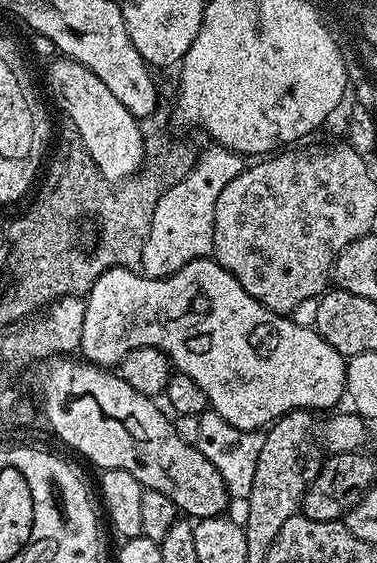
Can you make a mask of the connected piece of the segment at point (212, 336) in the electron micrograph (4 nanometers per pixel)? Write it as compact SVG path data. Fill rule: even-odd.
M213 259L193 261L184 267L180 267L180 271L176 271L167 277L148 277L141 272L134 272L124 268L105 269L96 279L94 286L91 287L88 296L85 298L85 305L80 353L89 364L114 367L122 362L124 355L128 355L128 351L132 351L136 347L158 349L168 358L171 366L177 372L188 375L188 379L194 380L197 386L200 387L200 391L204 391L207 406L219 413L232 427L245 430L265 430L273 425L278 418L283 417L285 413L290 413L293 409L309 409L311 411L326 409L325 411L330 411L337 406L334 404L338 400L343 400L346 393L347 358L337 353L309 324L306 324L307 326L297 325L296 322L290 321L292 319L289 316L274 313L264 303L260 303L252 295L248 295L248 291L244 291L244 287L240 287L238 280L225 267L219 265Z

